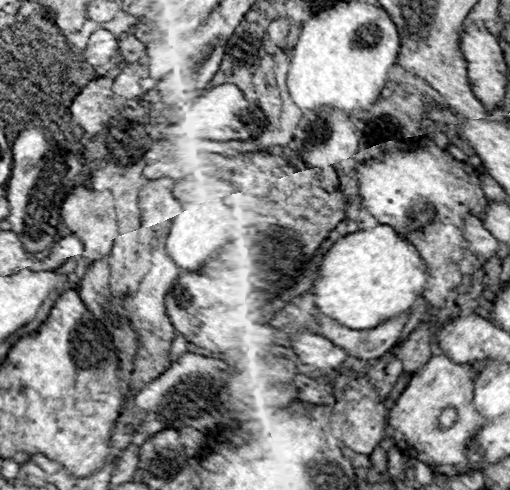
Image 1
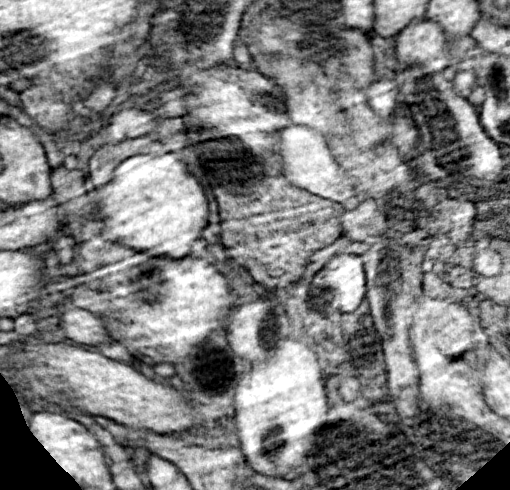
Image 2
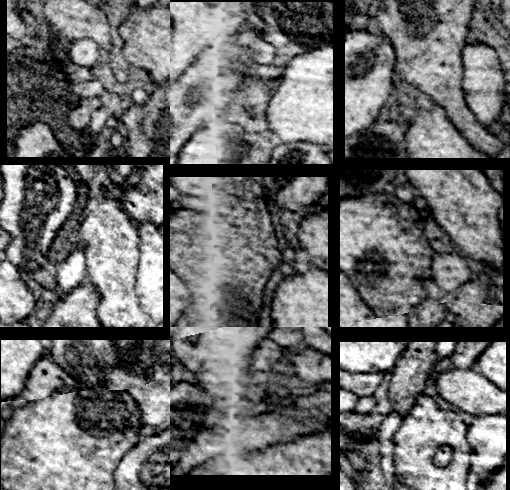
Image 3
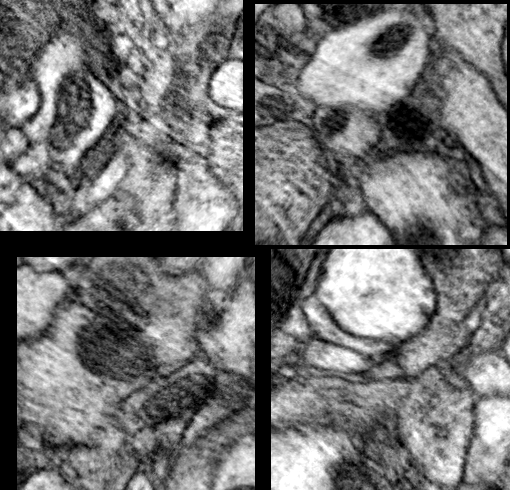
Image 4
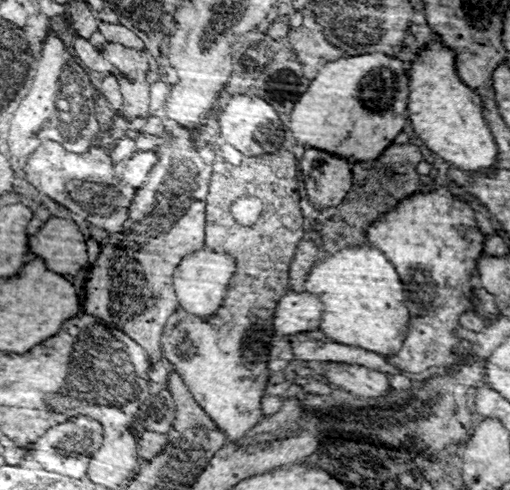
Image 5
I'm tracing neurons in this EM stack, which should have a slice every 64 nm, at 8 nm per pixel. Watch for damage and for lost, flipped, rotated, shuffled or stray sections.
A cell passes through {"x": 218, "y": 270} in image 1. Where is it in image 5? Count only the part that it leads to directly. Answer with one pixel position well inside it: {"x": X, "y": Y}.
{"x": 223, "y": 360}

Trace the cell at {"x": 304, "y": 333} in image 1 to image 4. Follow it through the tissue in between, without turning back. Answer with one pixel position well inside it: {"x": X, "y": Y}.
{"x": 328, "y": 357}

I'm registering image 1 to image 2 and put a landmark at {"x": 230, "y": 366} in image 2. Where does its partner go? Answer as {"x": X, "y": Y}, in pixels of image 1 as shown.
{"x": 367, "y": 132}

